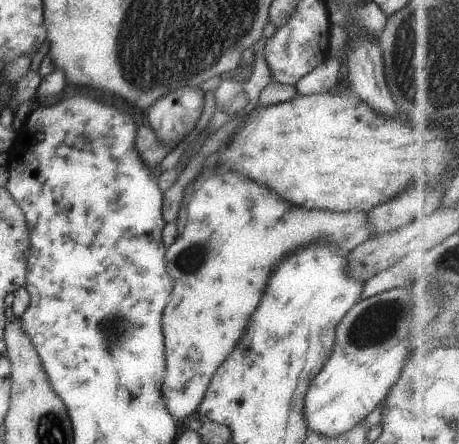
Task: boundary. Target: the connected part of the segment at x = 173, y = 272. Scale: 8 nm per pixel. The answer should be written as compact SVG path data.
M221 167L199 173L187 185L175 224L177 238L164 255L167 260L167 274L173 278L173 290L161 320L165 336L165 371L160 392L167 413L179 423L196 413L215 370L227 359L243 335L249 316L262 296L271 266L284 257L283 252L322 239L335 245L336 251L345 255L369 239L372 228L368 227L368 214L365 212L295 208L277 198L275 194L267 192L263 186L257 186L238 173Z

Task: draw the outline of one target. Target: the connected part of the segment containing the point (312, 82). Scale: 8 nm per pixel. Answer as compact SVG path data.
M329 54L324 61L297 80L294 85L297 94L311 95L333 90L335 84L339 81L337 74L339 74L340 63L337 57Z

